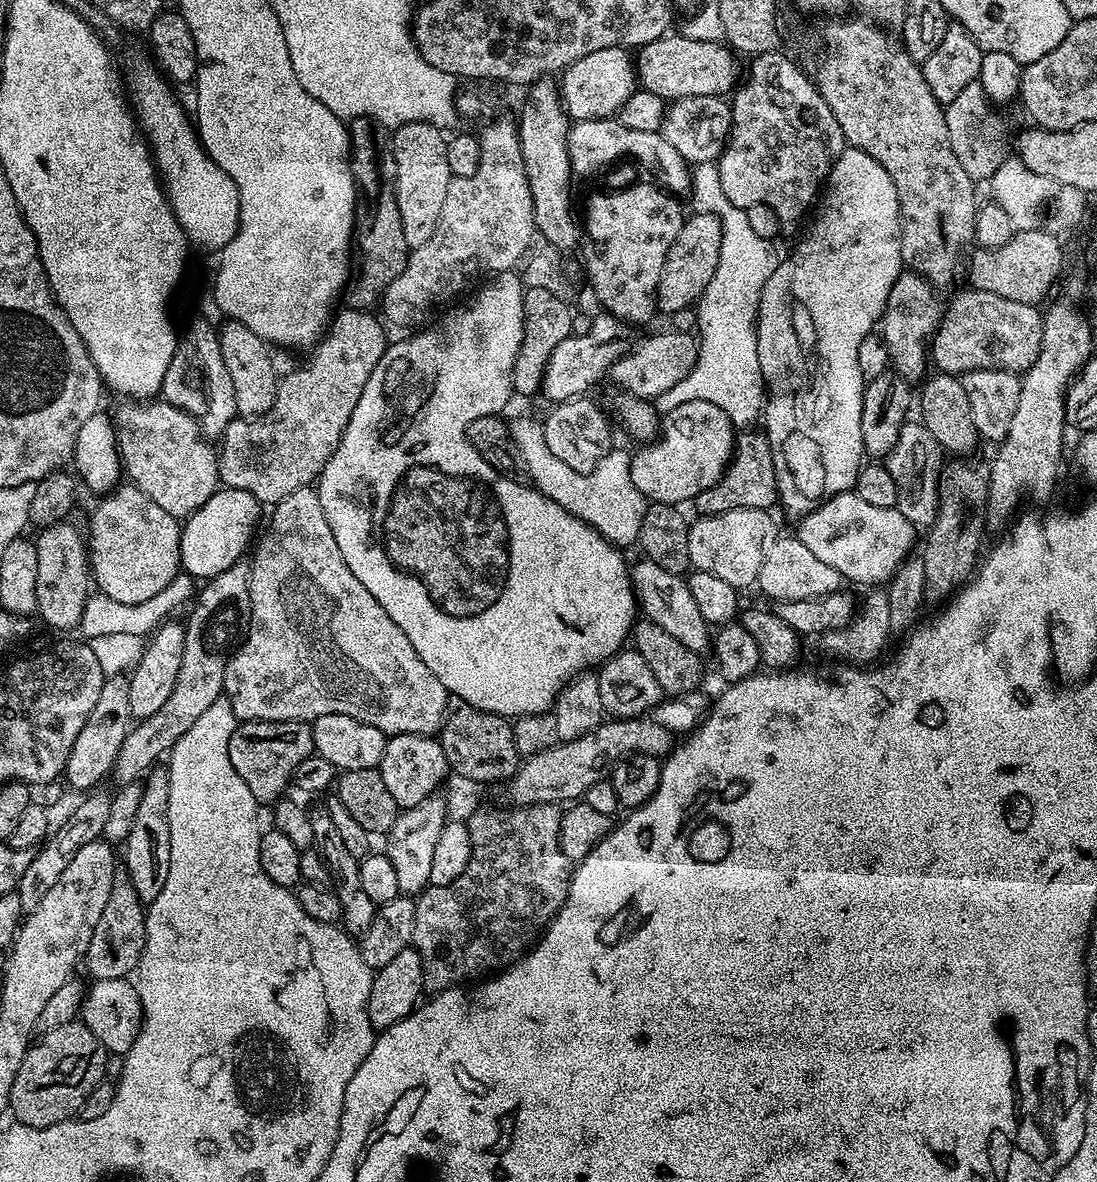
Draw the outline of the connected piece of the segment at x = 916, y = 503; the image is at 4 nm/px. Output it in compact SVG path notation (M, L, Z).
M905 422L898 434L896 445L886 457L886 467L898 494L896 507L900 509L913 526L930 526L936 521L936 511L940 505L938 498L938 473L944 469L946 453L940 444L919 422Z

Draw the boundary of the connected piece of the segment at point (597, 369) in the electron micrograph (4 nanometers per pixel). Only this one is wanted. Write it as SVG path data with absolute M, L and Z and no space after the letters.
M599 314L588 324L585 332L577 331L558 342L557 349L550 358L544 371L544 387L542 396L551 402L574 400L585 395L587 388L592 388L606 373L614 362L618 362L633 347L633 329L619 320L617 316Z

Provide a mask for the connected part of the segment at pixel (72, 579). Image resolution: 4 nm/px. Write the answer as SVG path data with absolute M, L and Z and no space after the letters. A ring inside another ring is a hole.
M61 522L41 528L35 534L34 543L38 550L36 612L52 628L75 629L90 595L90 561L81 529L79 532L72 522Z

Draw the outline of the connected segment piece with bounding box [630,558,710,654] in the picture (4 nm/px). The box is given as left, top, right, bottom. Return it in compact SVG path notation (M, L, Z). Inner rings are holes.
M640 558L637 564L630 568L632 578L632 592L643 619L653 620L670 638L682 642L686 650L694 650L701 654L707 653L710 648L710 625L702 618L698 606L694 603L694 594L690 594L687 579L681 574L670 574L670 570L662 570L658 562L647 558ZM709 632L709 636L708 636Z

